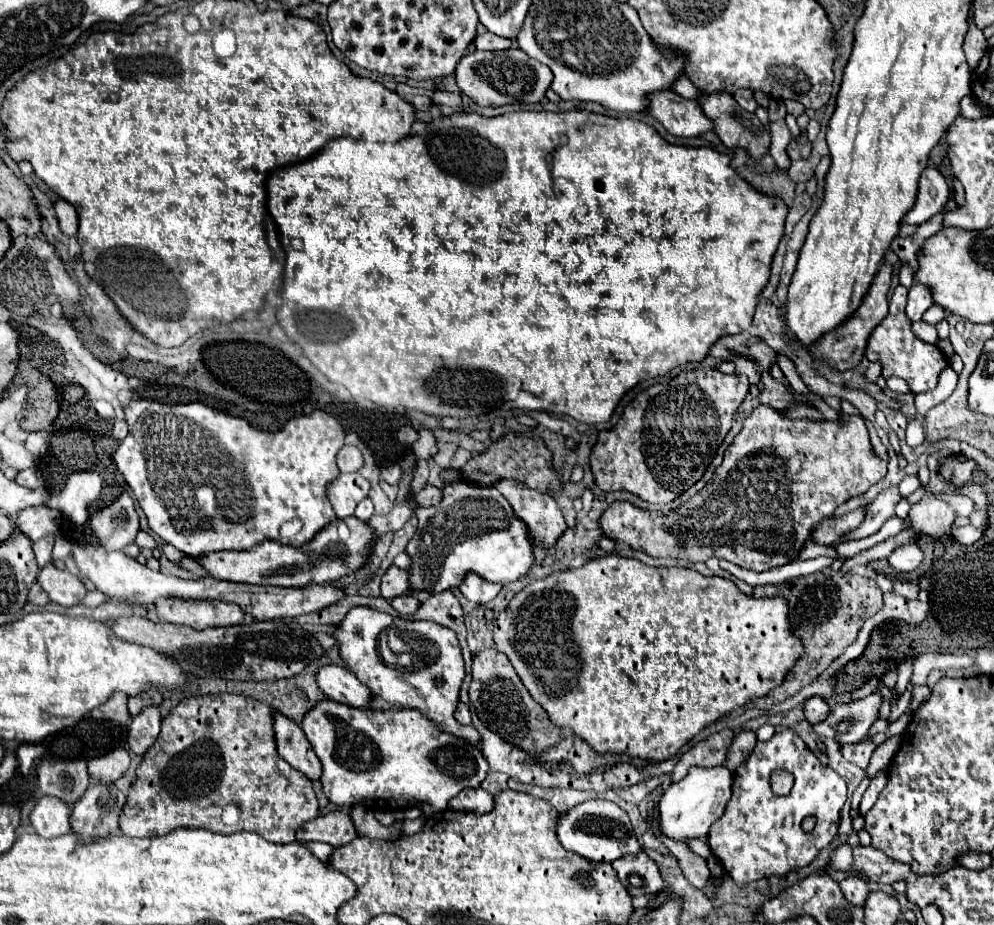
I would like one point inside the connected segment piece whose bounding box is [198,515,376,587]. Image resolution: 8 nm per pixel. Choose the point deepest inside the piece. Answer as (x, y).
(340, 549)

